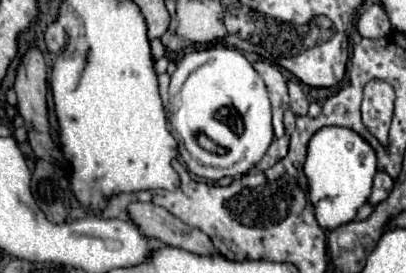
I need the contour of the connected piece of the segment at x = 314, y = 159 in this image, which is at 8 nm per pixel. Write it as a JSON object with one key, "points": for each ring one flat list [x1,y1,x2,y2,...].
{"points":[[323,127,309,143,303,171,311,187,309,199,315,205,315,217,323,229,331,231,353,221,359,207,365,205,377,173,377,157,369,143,363,141,355,131,343,127]]}

